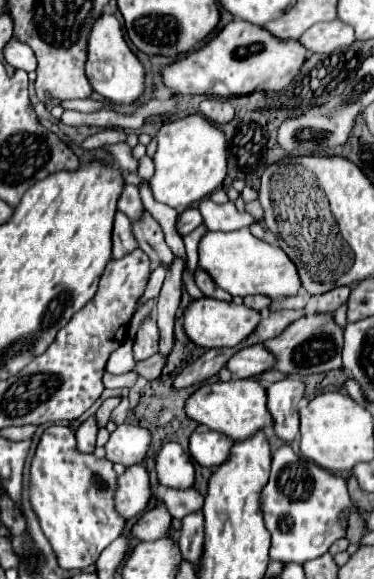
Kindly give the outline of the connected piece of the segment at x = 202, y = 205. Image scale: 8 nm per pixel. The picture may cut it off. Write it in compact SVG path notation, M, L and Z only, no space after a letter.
M209 198L199 202L199 210L203 214L205 226L209 230L223 230L223 232L231 232L231 230L239 230L239 228L247 228L249 224L253 224L251 214L247 212L237 212L237 208L233 206L233 202L227 204L215 204Z

